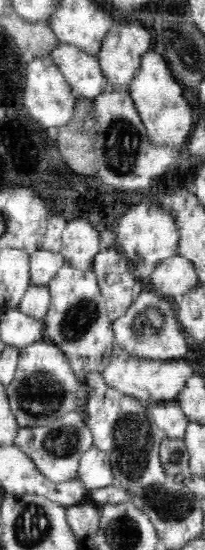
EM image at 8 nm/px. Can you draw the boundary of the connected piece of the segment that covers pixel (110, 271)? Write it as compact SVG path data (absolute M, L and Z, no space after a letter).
M112 246L95 254L93 271L97 275L100 293L106 302L107 316L110 321L115 322L133 304L136 276L129 268L125 256Z

